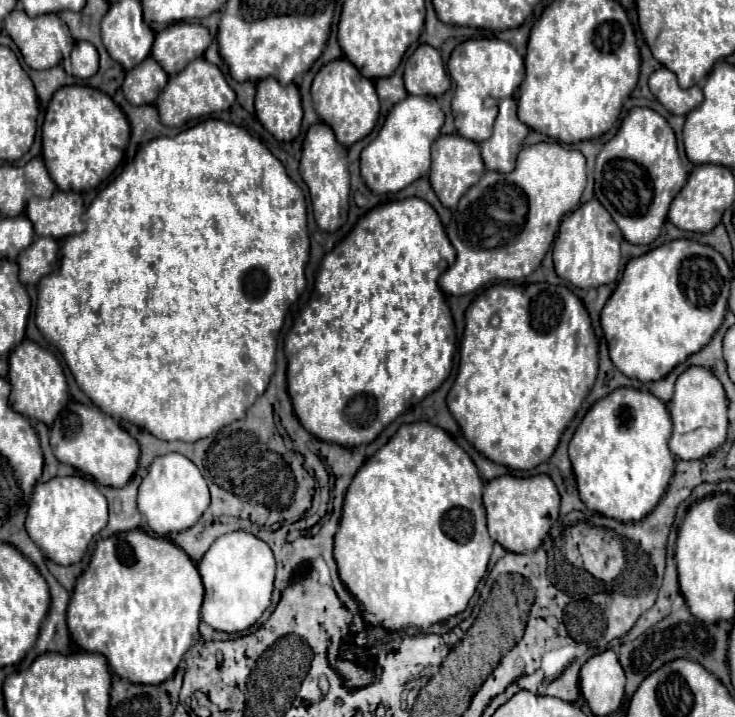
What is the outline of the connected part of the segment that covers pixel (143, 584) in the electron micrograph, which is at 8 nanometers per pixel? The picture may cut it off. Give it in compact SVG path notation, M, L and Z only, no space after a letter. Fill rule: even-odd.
M139 528L121 532L95 544L89 568L77 578L67 606L69 632L79 648L103 654L111 670L121 678L139 684L159 684L175 674L183 654L199 632L203 594L205 588L197 564L169 538L149 536Z

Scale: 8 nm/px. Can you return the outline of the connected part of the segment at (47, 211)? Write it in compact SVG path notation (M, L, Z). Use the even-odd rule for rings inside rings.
M57 190L51 198L31 198L27 202L27 218L37 236L61 240L85 230L83 198L79 192Z

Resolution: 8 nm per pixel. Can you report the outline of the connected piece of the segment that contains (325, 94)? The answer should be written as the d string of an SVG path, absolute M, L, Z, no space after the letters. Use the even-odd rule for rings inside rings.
M347 58L331 60L317 72L311 84L311 96L319 118L333 128L337 140L343 146L351 146L357 140L365 138L377 124L379 98L375 86L369 78L363 78L363 74L359 74L359 70L355 70L355 66L347 62Z

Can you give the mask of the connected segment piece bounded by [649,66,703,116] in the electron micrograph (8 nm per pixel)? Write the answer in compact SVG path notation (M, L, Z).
M665 66L651 74L649 88L671 114L685 116L695 106L699 106L699 102L703 102L703 92L699 86L691 86L687 90L681 88L677 84L677 76L671 70L667 70Z

